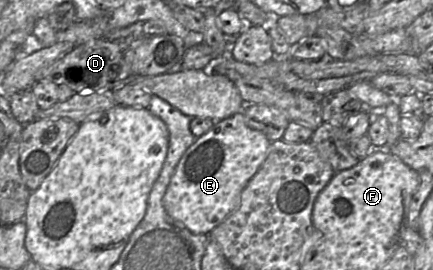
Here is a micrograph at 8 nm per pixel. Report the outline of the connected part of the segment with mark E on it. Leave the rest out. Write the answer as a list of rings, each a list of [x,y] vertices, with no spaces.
[[[242,112],[215,121],[212,129],[186,150],[164,195],[171,217],[195,234],[210,234],[240,203],[242,193],[266,159],[271,141],[246,125]]]

